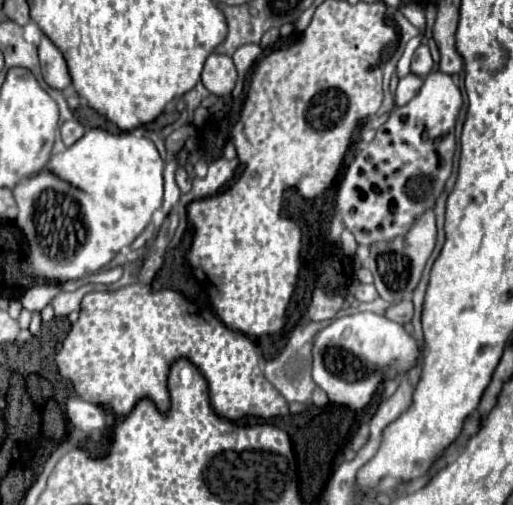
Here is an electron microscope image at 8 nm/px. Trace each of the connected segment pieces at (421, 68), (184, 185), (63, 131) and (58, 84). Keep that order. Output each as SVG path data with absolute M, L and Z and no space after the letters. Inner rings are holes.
M420 45L412 57L412 65L410 65L410 71L418 77L426 77L432 69L434 61L430 57L430 51L428 51L428 45Z
M182 165L176 169L176 183L178 183L178 187L180 187L182 195L184 195L184 193L188 193L188 191L190 191L190 187L192 187L190 177L188 177L188 173L186 173L186 169L184 169Z
M76 119L66 121L60 127L60 135L62 135L62 141L64 141L66 147L70 147L74 141L78 141L78 137L82 137L82 133L84 133L84 125Z
M42 35L42 41L38 45L38 55L44 81L54 89L66 89L70 85L70 73L66 61L58 51L58 47L46 35Z

